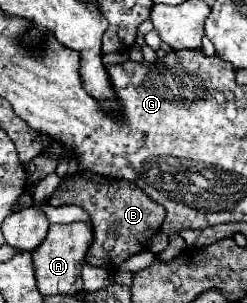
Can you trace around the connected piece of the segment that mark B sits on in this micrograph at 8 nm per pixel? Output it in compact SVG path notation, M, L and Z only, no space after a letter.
M65 176L51 194L49 204L51 206L67 206L75 204L81 206L93 224L95 240L89 248L89 262L91 266L99 266L103 270L113 270L117 272L121 262L125 262L129 256L141 252L147 248L151 236L159 232L163 220L165 220L165 208L157 202L153 202L141 188L127 180L115 180L109 178L111 182L97 182L87 176Z

